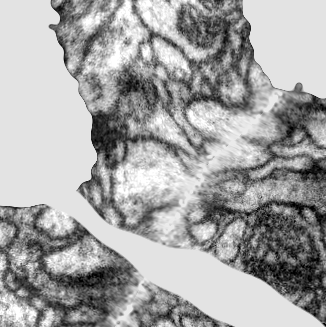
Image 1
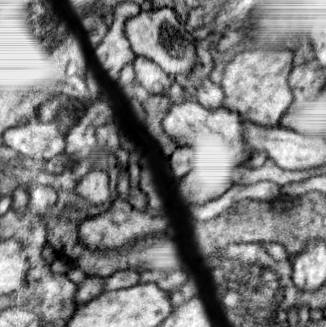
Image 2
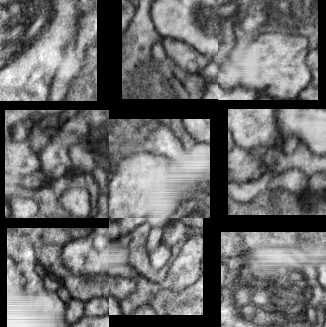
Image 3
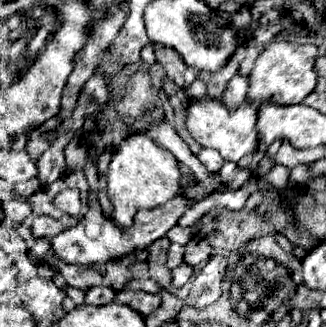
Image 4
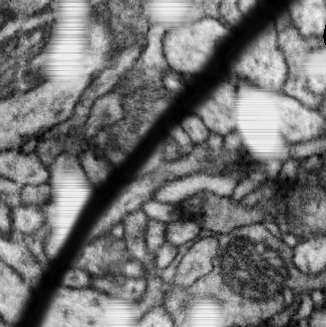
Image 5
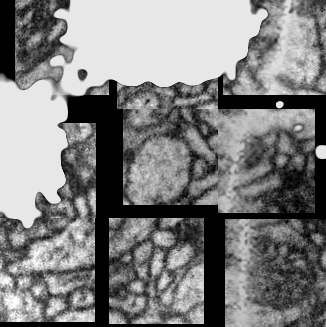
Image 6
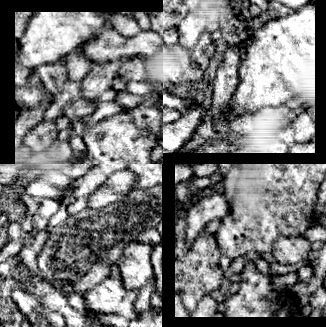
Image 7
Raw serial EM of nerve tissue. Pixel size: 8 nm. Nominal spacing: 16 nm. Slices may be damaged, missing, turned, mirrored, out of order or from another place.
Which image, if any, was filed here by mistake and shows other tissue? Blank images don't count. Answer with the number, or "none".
7

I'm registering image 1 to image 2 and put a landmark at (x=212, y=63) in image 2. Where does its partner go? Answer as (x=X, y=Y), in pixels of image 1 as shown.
(x=242, y=48)

